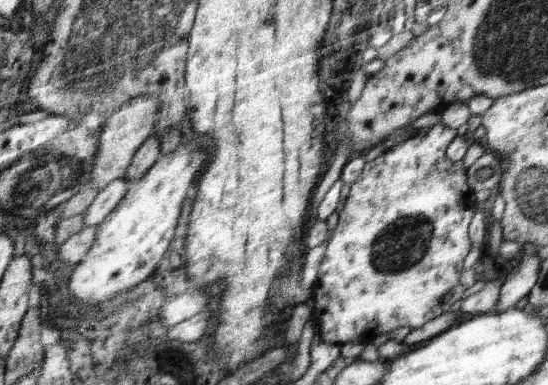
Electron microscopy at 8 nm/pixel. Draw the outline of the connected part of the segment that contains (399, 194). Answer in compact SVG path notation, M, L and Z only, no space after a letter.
M440 121L423 132L414 132L400 145L394 146L384 151L382 155L374 160L366 162L362 173L350 185L349 192L346 193L344 208L339 212L337 226L328 240L323 261L319 264L318 280L311 290L311 297L315 301L311 318L314 327L317 327L317 333L325 343L340 345L348 343L369 344L373 343L375 338L401 327L409 327L411 330L422 328L435 317L448 313L452 304L460 300L460 297L457 296L446 301L443 305L439 305L439 299L437 299L437 297L443 297L445 293L449 293L451 289L455 289L457 285L461 285L460 277L461 271L463 271L463 259L465 259L467 253L473 253L472 236L468 233L468 227L472 224L473 217L476 216L478 210L477 190L469 185L469 165L464 165L462 160L451 161L446 156L447 146L457 135L457 129L450 128Z

